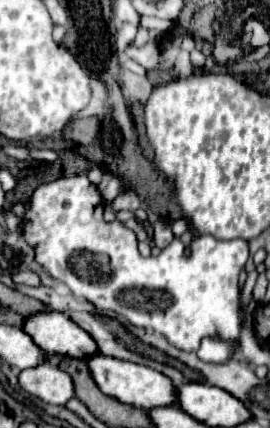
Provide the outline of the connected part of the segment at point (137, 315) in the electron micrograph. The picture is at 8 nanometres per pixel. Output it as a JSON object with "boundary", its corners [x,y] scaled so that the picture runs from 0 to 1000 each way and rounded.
{"boundary":[[[281,407],[281,411],[230,411],[215,421],[193,421],[193,425],[170,425],[156,435],[141,435],[111,463],[111,481],[96,491],[96,519],[89,519],[89,533],[81,533],[81,547],[89,547],[89,561],[119,575],[126,584],[126,598],[133,598],[133,612],[193,645],[207,650],[215,659],[244,664],[274,692],[296,692],[296,696],[319,696],[326,706],[341,706],[348,715],[363,715],[363,724],[422,724],[430,734],[459,738],[481,757],[496,762],[526,762],[526,766],[570,766],[585,776],[600,776],[630,804],[659,808],[667,818],[733,818],[741,808],[741,794],[756,785],[822,785],[830,794],[874,794],[881,790],[881,776],[889,776],[889,724],[881,724],[881,687],[889,687],[889,664],[881,664],[881,645],[889,645],[889,631],[904,626],[911,607],[919,607],[919,565],[911,561],[807,561],[778,547],[763,551],[733,551],[711,561],[711,575],[704,575],[704,593],[681,598],[681,584],[659,584],[659,556],[615,575],[585,603],[570,598],[548,598],[533,603],[511,579],[504,579],[504,547],[467,533],[459,519],[444,514],[415,514],[415,519],[385,519],[385,505],[378,505],[378,467],[348,467],[348,458],[370,458],[363,439],[319,416],[319,407]]]}

